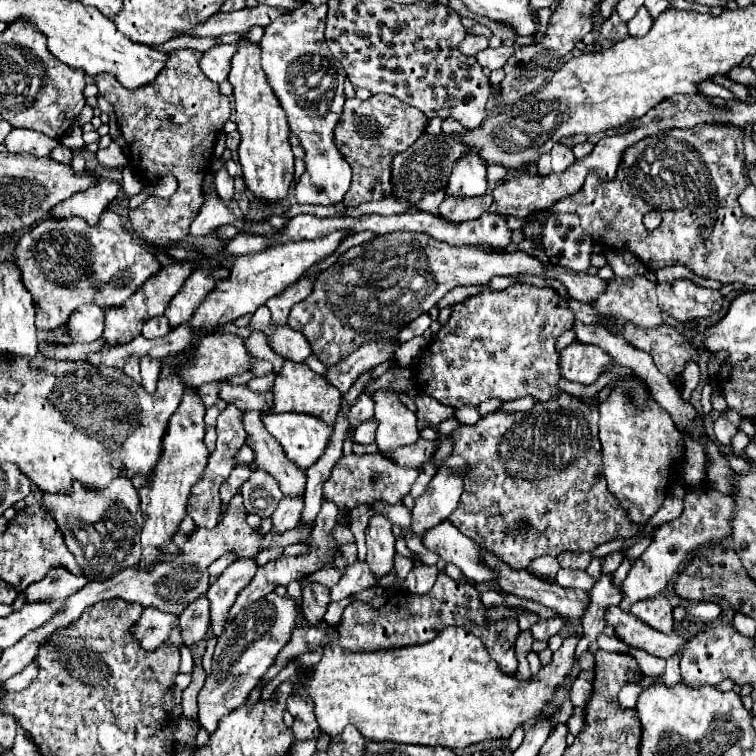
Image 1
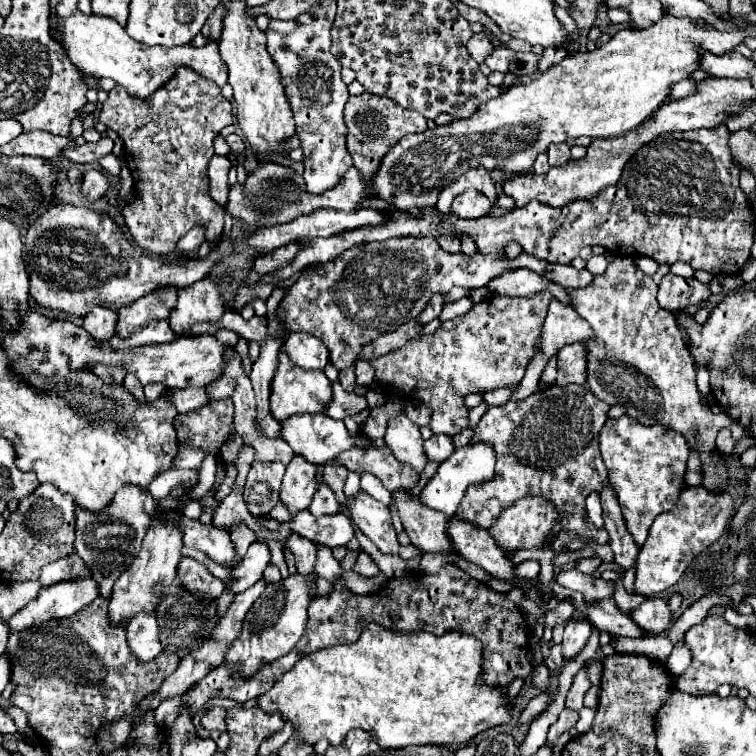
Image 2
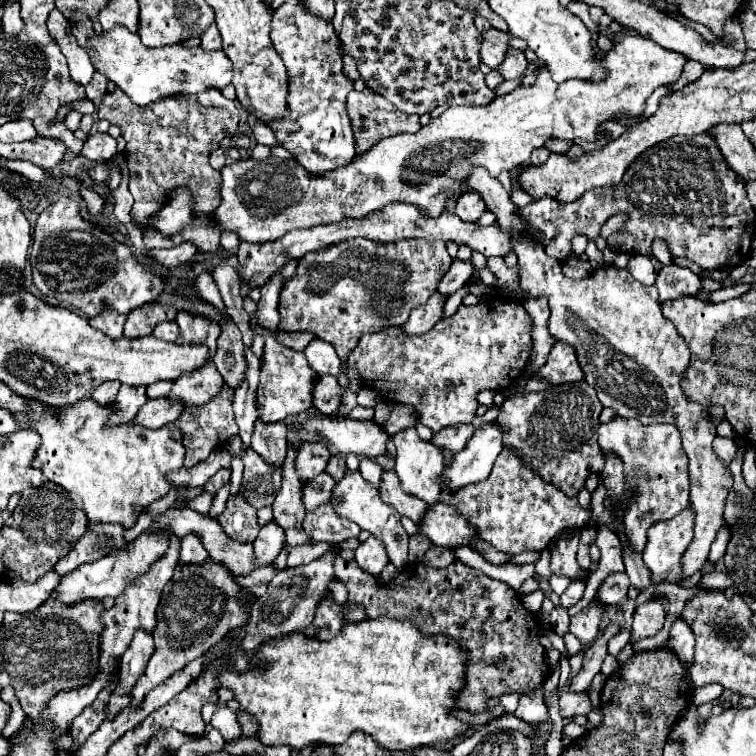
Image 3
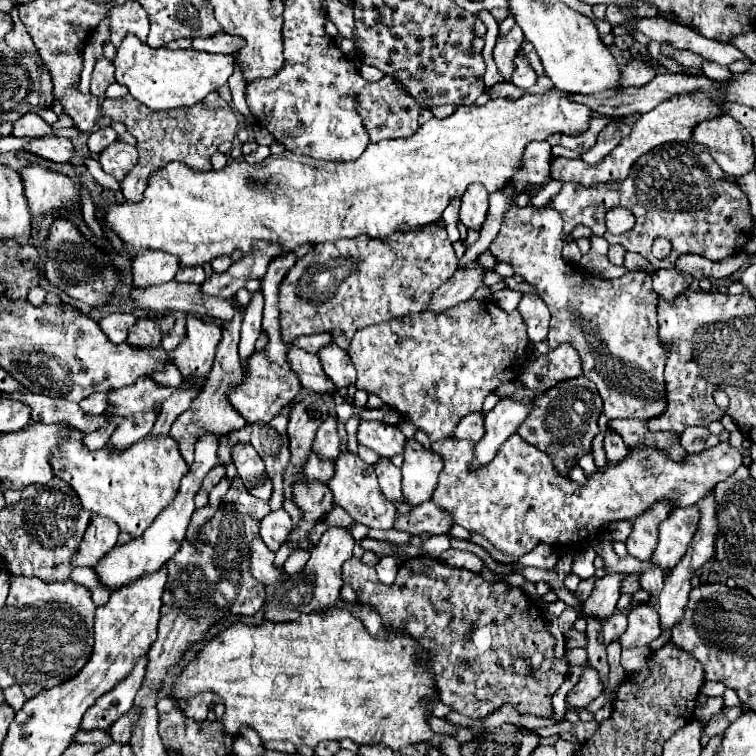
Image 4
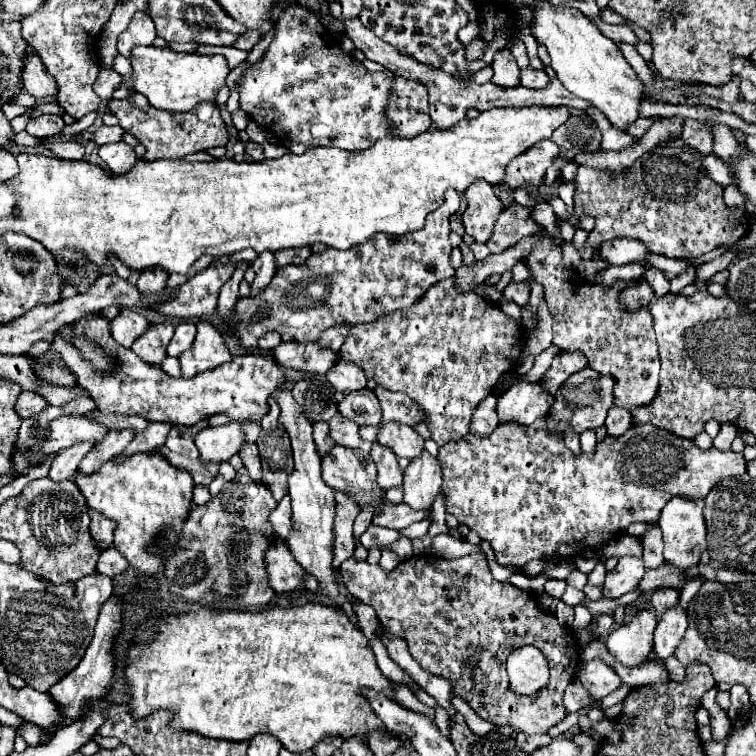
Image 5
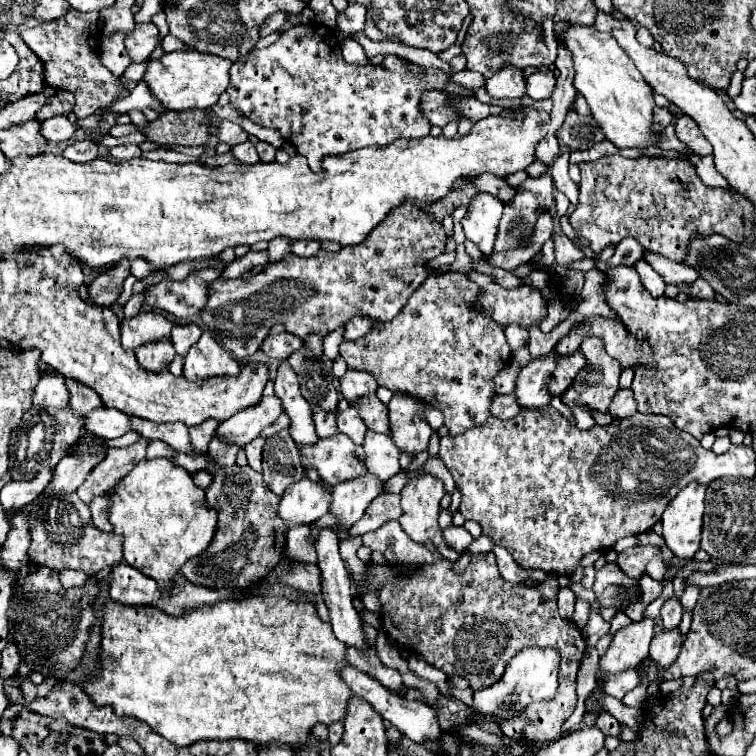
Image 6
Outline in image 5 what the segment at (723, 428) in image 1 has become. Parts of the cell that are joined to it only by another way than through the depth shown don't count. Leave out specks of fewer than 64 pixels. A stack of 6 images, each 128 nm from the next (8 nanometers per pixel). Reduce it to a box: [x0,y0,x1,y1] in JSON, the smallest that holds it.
[438,424,746,568]

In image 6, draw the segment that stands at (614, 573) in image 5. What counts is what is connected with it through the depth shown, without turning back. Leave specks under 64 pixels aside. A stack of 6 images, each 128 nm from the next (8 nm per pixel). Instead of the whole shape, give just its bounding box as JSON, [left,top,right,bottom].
[616,546,662,578]

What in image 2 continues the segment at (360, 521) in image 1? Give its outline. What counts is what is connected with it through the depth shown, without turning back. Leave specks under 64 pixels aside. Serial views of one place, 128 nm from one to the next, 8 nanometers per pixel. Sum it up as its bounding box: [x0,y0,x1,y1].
[344,472,360,497]

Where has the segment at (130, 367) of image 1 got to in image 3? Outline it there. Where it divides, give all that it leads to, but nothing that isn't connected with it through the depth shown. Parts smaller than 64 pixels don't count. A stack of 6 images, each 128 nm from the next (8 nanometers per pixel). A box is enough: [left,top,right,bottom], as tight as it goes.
[108,386,148,424]

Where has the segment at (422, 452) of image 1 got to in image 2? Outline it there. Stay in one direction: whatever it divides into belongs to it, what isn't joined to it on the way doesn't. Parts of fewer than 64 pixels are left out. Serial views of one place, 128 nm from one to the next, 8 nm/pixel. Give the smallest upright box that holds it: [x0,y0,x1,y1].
[424,434,454,462]

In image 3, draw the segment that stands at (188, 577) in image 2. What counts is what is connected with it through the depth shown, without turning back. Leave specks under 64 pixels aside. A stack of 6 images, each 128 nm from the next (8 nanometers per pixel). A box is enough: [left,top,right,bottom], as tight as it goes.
[180,536,208,564]

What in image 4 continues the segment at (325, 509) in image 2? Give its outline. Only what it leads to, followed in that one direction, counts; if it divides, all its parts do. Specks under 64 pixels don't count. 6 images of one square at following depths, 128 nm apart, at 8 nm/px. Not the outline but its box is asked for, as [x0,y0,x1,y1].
[304,454,334,484]

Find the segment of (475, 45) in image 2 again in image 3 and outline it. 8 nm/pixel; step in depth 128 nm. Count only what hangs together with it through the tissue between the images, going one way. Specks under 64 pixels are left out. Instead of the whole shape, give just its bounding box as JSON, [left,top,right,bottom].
[480,28,512,68]

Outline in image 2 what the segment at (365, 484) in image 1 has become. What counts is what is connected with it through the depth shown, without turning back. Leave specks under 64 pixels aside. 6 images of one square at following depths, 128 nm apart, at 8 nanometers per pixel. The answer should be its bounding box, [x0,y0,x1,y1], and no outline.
[334,448,418,492]

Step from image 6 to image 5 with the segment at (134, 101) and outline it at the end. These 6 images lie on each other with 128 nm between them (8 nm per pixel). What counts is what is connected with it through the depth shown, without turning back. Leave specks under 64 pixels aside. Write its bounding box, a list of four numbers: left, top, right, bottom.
[54,111,96,137]

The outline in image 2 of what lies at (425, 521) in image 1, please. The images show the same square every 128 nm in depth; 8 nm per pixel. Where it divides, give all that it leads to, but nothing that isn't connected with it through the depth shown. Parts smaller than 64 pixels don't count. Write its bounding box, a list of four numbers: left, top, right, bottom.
[420,444,496,516]

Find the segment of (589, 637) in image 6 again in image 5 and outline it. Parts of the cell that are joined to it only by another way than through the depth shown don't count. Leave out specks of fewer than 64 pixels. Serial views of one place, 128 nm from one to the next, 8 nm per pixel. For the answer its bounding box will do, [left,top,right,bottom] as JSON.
[560,586,584,606]

